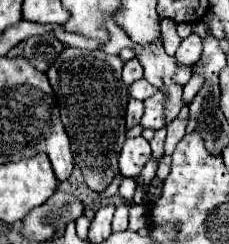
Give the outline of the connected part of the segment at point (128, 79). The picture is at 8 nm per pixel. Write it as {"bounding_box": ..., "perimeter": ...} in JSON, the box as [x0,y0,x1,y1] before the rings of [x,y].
{"bounding_box":[124,59,143,85],"perimeter":[[[130,59],[126,65],[124,65],[124,83],[126,85],[132,85],[134,81],[143,78],[142,65],[138,59]]]}

